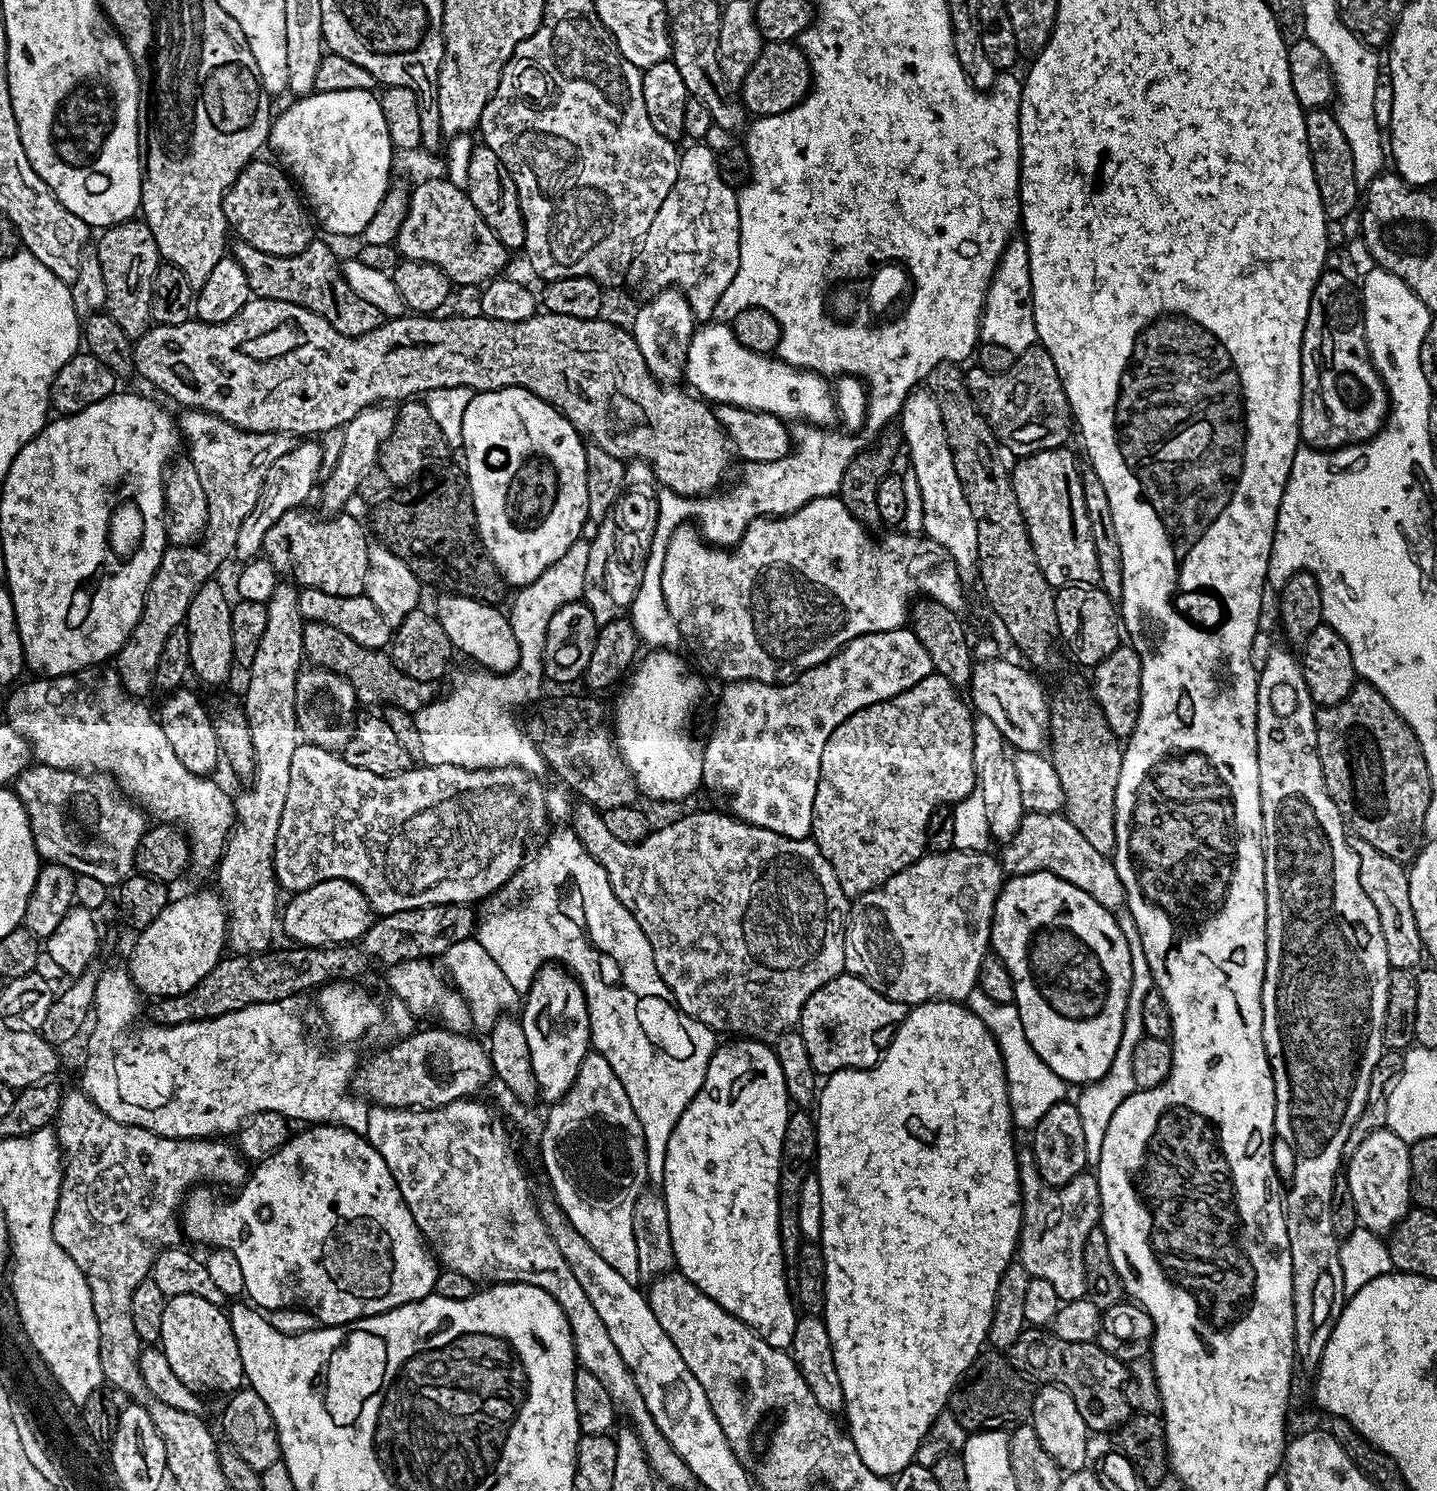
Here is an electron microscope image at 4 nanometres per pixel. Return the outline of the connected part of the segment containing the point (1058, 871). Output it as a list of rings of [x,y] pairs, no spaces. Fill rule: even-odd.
[[[1029,812],[1001,848],[1004,849],[998,852],[998,859],[1005,873],[1021,876],[1049,872],[1078,886],[1078,890],[1086,890],[1086,894],[1103,908],[1120,910],[1125,907],[1124,887],[1116,873],[1115,863],[1109,857],[1107,860],[1097,845],[1086,842],[1086,838],[1078,834],[1078,826],[1071,824],[1067,815]]]

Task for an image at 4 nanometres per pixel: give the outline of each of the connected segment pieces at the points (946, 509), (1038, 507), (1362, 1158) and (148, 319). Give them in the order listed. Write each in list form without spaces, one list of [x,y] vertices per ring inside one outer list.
[[[914,390],[904,399],[898,423],[906,452],[908,448],[910,454],[910,469],[917,474],[921,484],[924,499],[923,531],[928,538],[936,540],[950,552],[961,573],[966,574],[971,568],[973,571],[978,564],[978,526],[964,503],[938,402],[927,390]]]
[[[1069,447],[1051,448],[1048,451],[1036,452],[1033,455],[1021,457],[1016,466],[1013,465],[1011,469],[1011,478],[1013,492],[1018,500],[1018,506],[1023,514],[1023,520],[1025,520],[1028,526],[1029,540],[1032,543],[1032,549],[1036,555],[1036,566],[1039,575],[1046,578],[1046,582],[1052,585],[1053,589],[1059,590],[1061,588],[1068,588],[1072,584],[1079,584],[1081,586],[1092,586],[1100,579],[1100,571],[1098,570],[1098,554],[1094,550],[1094,538],[1092,537],[1092,531],[1090,530],[1090,518],[1086,514],[1086,506],[1084,505],[1084,495],[1082,494],[1082,486],[1080,485],[1080,470],[1076,468],[1074,464],[1074,458],[1069,451]]]
[[[1389,1130],[1370,1134],[1354,1154],[1347,1157],[1346,1181],[1354,1198],[1357,1218],[1371,1233],[1388,1234],[1410,1211],[1412,1199],[1412,1163],[1408,1157],[1410,1148],[1402,1138]]]
[[[133,218],[125,220],[122,224],[114,224],[111,228],[103,229],[99,233],[100,240],[95,241],[98,262],[102,262],[102,278],[106,278],[106,298],[104,303],[109,316],[122,326],[124,333],[130,338],[139,338],[148,331],[153,323],[152,311],[150,310],[150,294],[152,293],[152,279],[160,269],[162,257],[158,246],[154,242],[154,234],[150,226],[143,219]]]

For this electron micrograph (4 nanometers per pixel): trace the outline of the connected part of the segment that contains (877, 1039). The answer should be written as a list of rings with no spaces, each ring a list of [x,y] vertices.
[[[841,974],[826,982],[826,986],[814,990],[810,998],[806,998],[806,1006],[802,1006],[798,1031],[802,1042],[806,1042],[806,1054],[810,1054],[814,1070],[821,1077],[827,1078],[844,1068],[873,1068],[887,1049],[896,1027],[908,1017],[908,1009],[909,1005],[878,994],[878,990],[871,988],[862,978]]]

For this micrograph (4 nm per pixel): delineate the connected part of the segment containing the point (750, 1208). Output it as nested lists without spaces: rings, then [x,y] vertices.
[[[737,1039],[736,1044],[721,1043],[710,1058],[710,1066],[706,1070],[706,1078],[691,1102],[682,1110],[678,1122],[664,1146],[664,1188],[662,1195],[666,1214],[670,1218],[670,1242],[672,1243],[672,1259],[675,1267],[702,1294],[706,1294],[718,1306],[722,1306],[734,1318],[738,1318],[748,1328],[753,1328],[770,1346],[791,1349],[794,1338],[794,1326],[798,1319],[798,1308],[794,1303],[793,1293],[790,1291],[790,1276],[784,1273],[784,1244],[780,1241],[780,1159],[782,1158],[782,1142],[786,1134],[786,1122],[790,1115],[790,1101],[786,1090],[786,1078],[782,1074],[782,1066],[778,1066],[775,1051],[763,1040]]]

